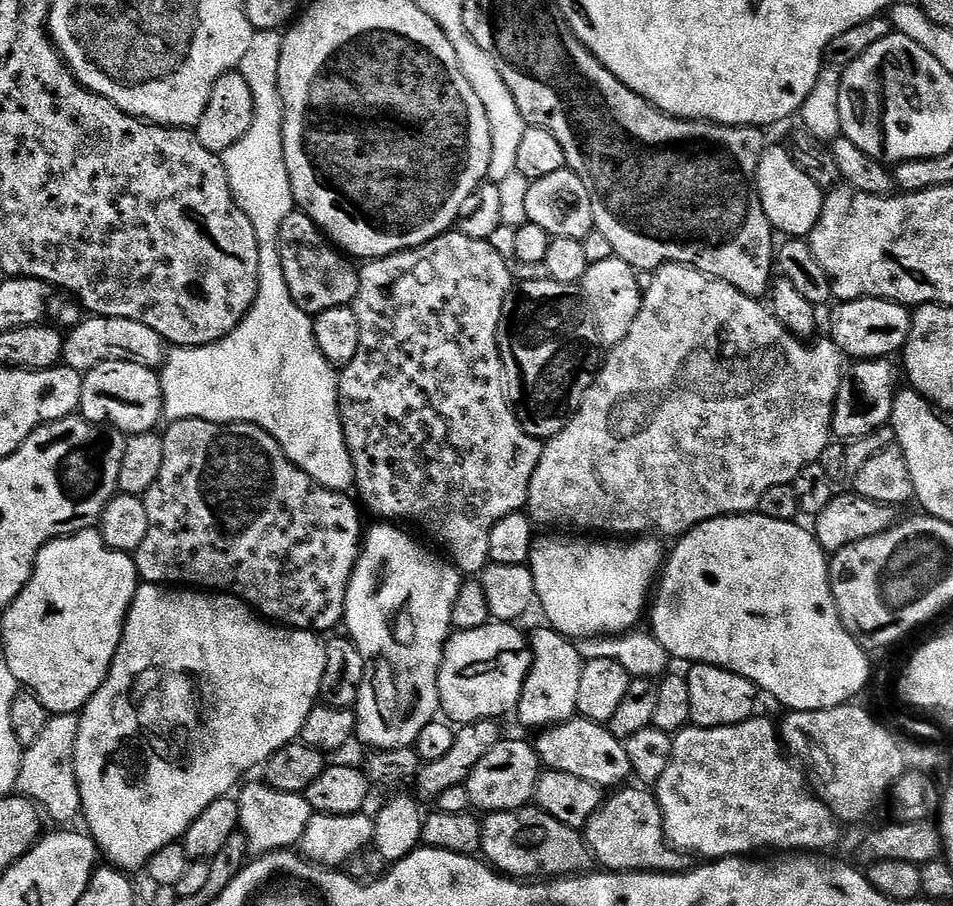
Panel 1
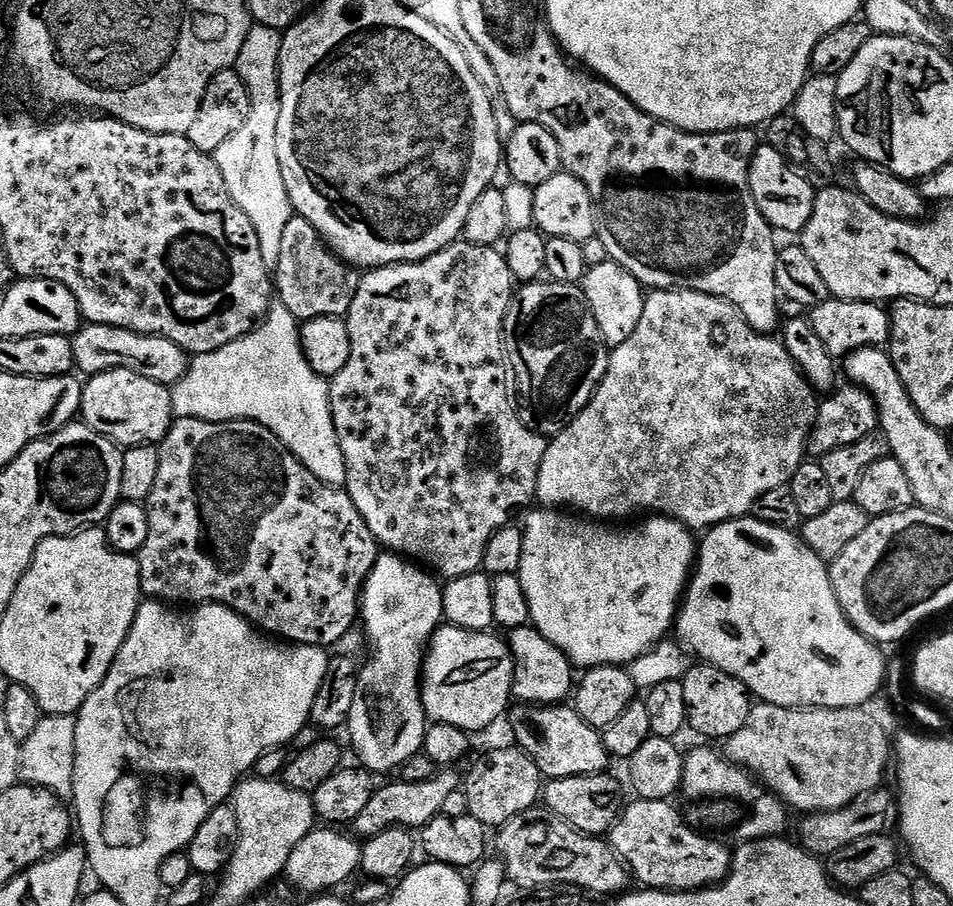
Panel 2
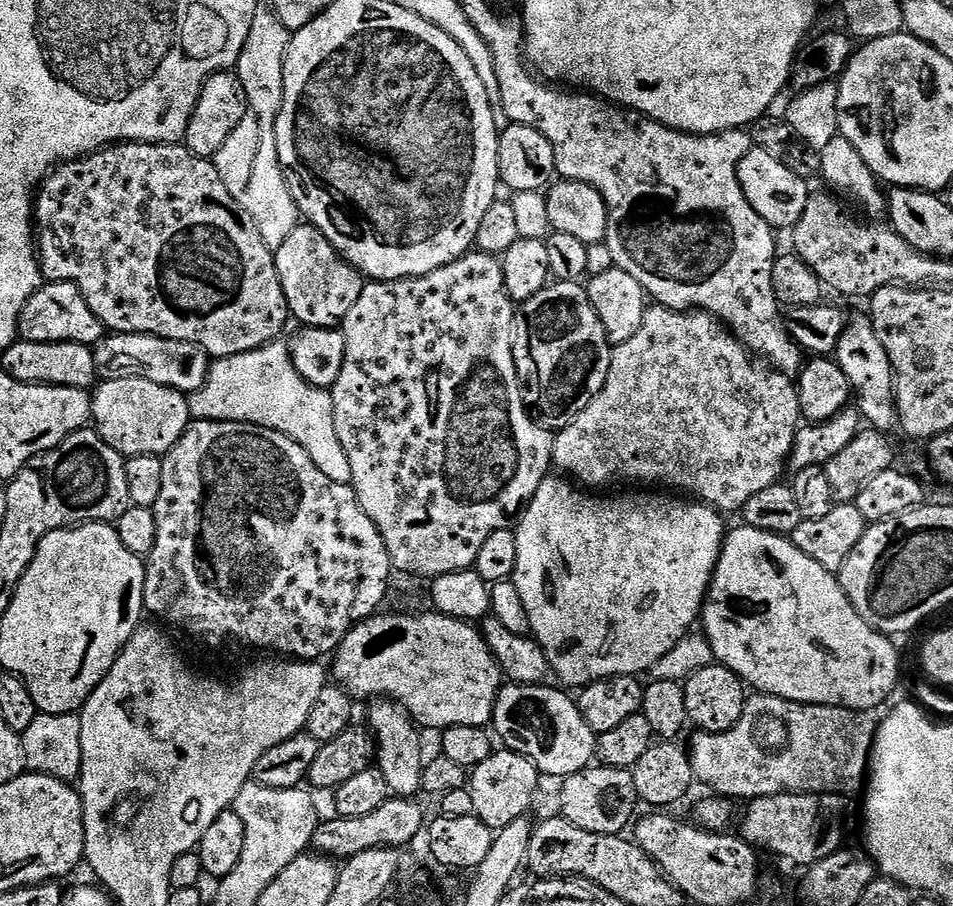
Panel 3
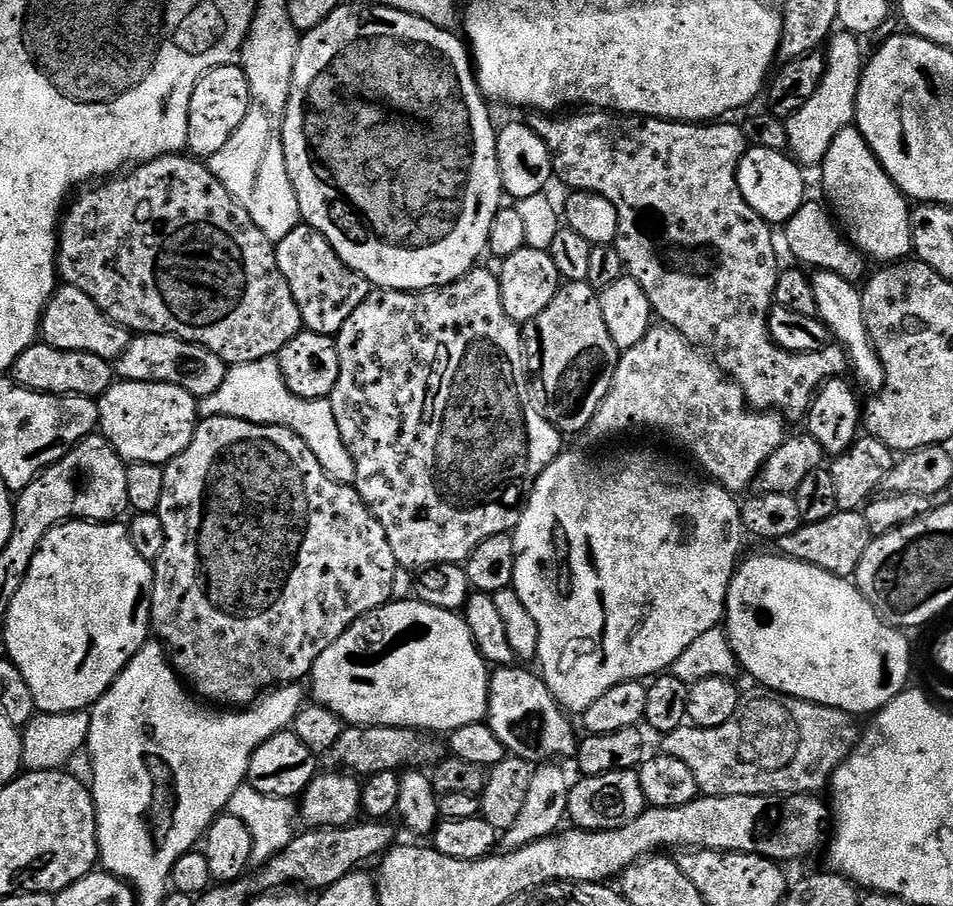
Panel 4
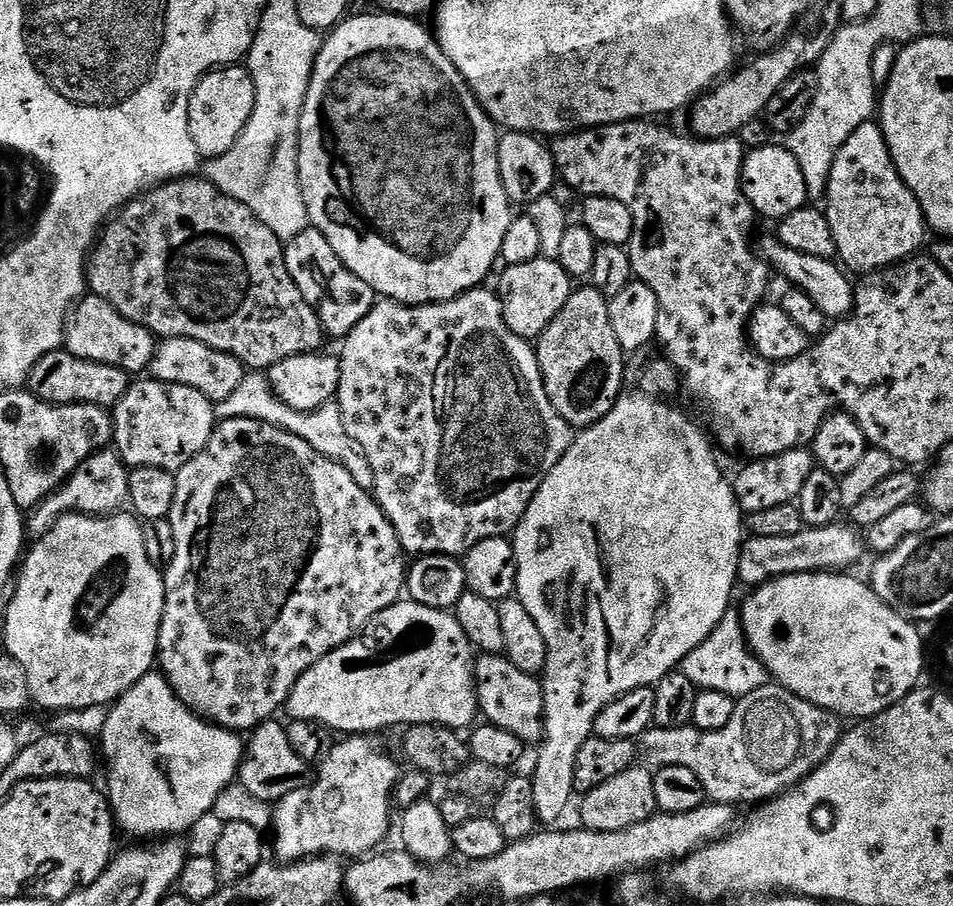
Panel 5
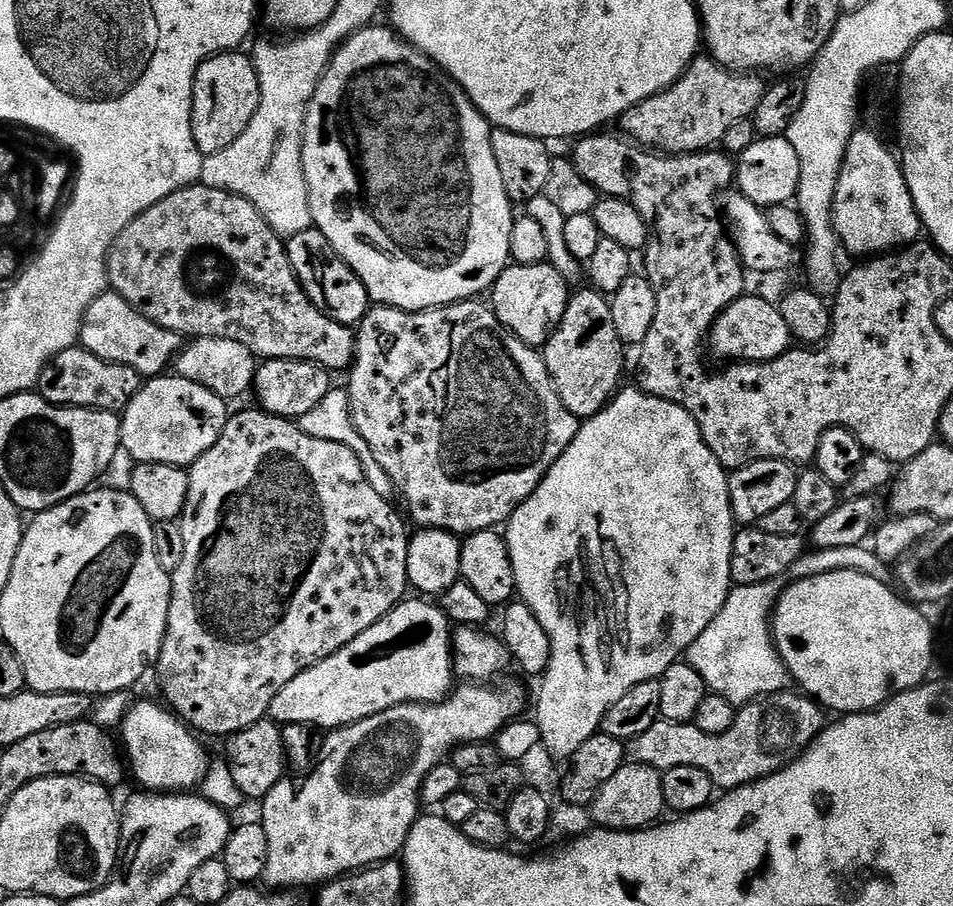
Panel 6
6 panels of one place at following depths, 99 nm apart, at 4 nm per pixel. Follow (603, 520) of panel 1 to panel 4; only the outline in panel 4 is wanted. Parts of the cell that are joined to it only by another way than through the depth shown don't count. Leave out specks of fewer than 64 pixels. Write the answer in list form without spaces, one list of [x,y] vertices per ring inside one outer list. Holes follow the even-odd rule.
[[[653,326],[636,346],[623,349],[610,390],[592,418],[590,432],[596,436],[616,436],[635,428],[657,428],[673,436],[704,467],[705,477],[722,485],[727,492],[741,494],[755,483],[766,458],[784,444],[784,424],[785,417],[779,412],[751,407],[736,382],[716,365],[707,352],[691,344],[681,332],[669,326]]]

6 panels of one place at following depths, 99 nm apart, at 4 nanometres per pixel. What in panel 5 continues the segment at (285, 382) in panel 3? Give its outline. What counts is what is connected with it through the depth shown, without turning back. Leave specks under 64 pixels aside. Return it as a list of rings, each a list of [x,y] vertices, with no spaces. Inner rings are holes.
[[[252,370],[245,374],[238,390],[234,390],[230,398],[215,401],[214,407],[217,421],[244,417],[286,429],[290,434],[310,442],[310,446],[314,446],[314,450],[318,450],[323,456],[339,461],[346,470],[350,470],[350,474],[354,474],[354,482],[358,482],[358,486],[369,490],[374,489],[374,474],[370,470],[370,462],[364,457],[364,451],[354,442],[354,438],[346,434],[339,404],[335,402],[324,404],[313,412],[295,412],[272,393],[270,382],[263,371]]]

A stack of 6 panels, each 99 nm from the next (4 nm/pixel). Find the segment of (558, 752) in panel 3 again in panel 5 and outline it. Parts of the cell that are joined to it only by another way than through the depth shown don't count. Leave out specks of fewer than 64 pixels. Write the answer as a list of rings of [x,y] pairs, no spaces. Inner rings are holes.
[[[480,654],[474,660],[476,703],[483,719],[518,734],[525,745],[536,746],[544,739],[544,686],[537,677],[514,666],[503,654]]]

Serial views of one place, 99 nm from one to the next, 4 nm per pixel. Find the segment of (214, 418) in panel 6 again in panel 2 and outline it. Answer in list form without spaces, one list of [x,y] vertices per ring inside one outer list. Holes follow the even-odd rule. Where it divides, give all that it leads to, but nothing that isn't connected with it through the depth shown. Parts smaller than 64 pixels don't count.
[[[119,368],[87,377],[83,390],[79,410],[83,423],[121,449],[137,448],[143,444],[159,445],[172,429],[172,394],[167,384],[150,382],[150,378],[134,374],[134,370]]]

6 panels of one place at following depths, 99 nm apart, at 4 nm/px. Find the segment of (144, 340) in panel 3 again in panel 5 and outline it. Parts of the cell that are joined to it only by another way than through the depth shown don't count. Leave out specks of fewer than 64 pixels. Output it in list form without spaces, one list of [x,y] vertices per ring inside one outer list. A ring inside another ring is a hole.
[[[169,336],[161,339],[156,346],[156,353],[150,367],[151,379],[161,380],[167,384],[181,384],[198,390],[210,401],[225,400],[238,390],[242,378],[246,374],[244,363],[238,358],[206,346],[197,340]]]

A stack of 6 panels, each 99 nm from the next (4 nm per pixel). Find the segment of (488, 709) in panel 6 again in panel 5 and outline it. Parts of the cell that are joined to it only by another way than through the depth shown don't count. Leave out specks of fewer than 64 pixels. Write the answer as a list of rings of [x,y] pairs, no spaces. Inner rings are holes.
[[[352,734],[339,744],[333,743],[328,755],[319,761],[312,784],[299,786],[274,804],[274,833],[276,832],[276,856],[280,862],[306,860],[313,856],[338,856],[360,858],[373,850],[388,836],[388,811],[394,808],[396,783],[401,769],[396,760],[384,752],[384,744],[376,734]]]

